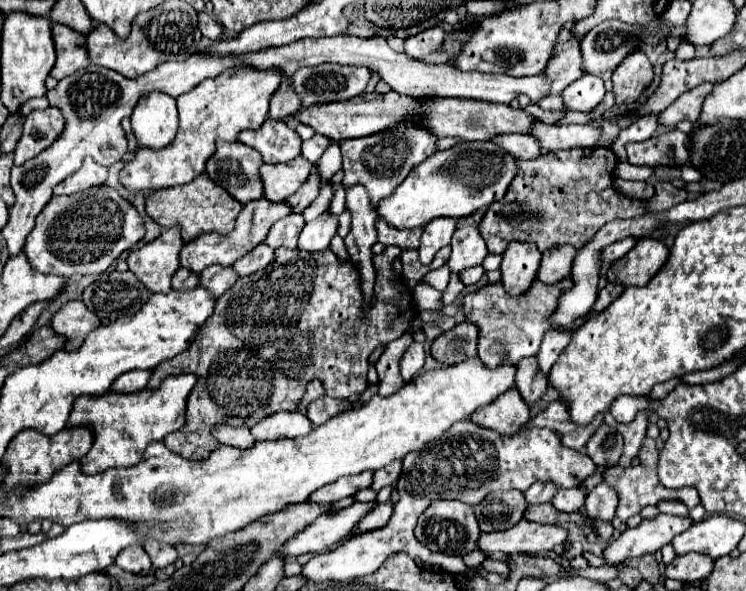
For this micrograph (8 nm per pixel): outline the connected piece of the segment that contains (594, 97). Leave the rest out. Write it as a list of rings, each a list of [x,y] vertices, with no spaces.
[[[585,74],[579,80],[575,80],[575,84],[569,84],[561,96],[569,110],[587,112],[587,110],[593,110],[603,100],[605,86],[599,76]]]

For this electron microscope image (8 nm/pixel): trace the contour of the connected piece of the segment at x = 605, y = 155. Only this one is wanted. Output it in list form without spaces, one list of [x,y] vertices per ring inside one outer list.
[[[573,148],[547,152],[539,160],[519,162],[519,176],[499,204],[485,212],[479,232],[491,254],[503,254],[511,242],[533,242],[539,252],[559,244],[571,244],[581,250],[595,232],[615,218],[639,218],[645,212],[669,210],[679,202],[695,198],[671,182],[657,182],[653,198],[631,200],[615,188],[617,158],[611,148]]]

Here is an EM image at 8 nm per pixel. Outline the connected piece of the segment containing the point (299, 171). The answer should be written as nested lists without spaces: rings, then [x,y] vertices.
[[[303,156],[287,164],[263,164],[259,168],[259,176],[263,182],[263,198],[269,202],[285,202],[301,184],[307,180],[307,172],[311,172],[311,162]]]

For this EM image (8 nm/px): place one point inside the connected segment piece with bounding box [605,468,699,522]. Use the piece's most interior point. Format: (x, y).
(637, 489)

